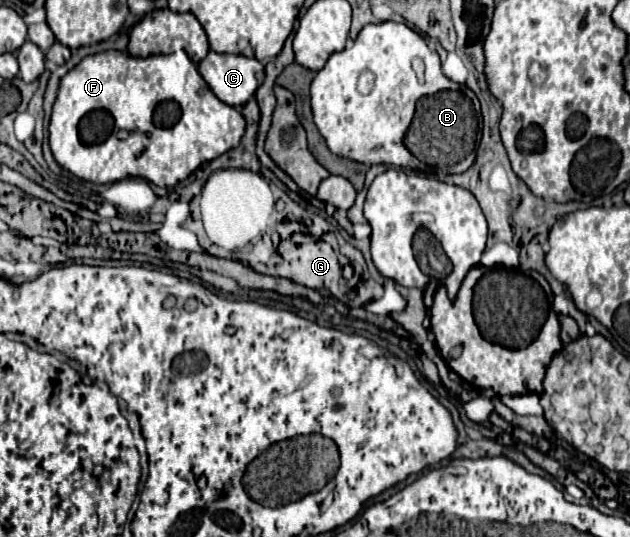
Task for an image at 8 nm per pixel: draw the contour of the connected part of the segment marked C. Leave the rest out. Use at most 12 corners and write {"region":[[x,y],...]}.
{"region":[[210,51],[198,71],[230,107],[244,105],[264,81],[264,65]]}

